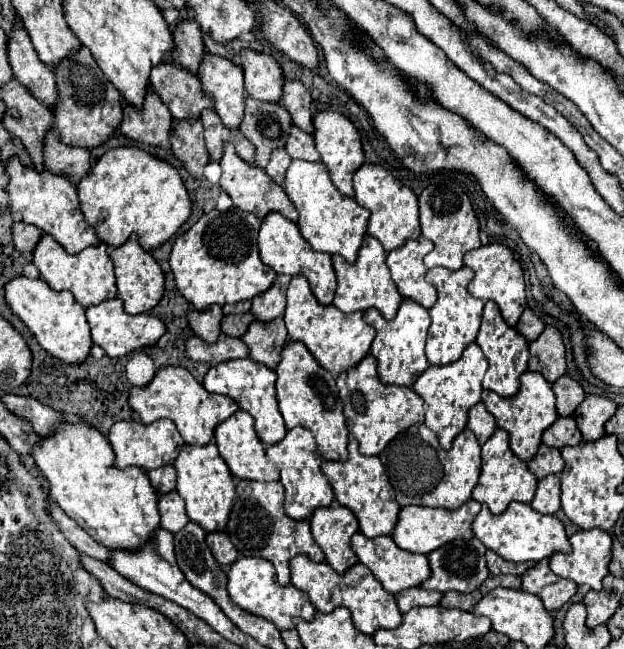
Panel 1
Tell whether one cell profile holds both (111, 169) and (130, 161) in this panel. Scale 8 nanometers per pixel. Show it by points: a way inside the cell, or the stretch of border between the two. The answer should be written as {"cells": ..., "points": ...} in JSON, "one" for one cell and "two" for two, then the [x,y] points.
{"cells":"one","points":[[121,166]]}

